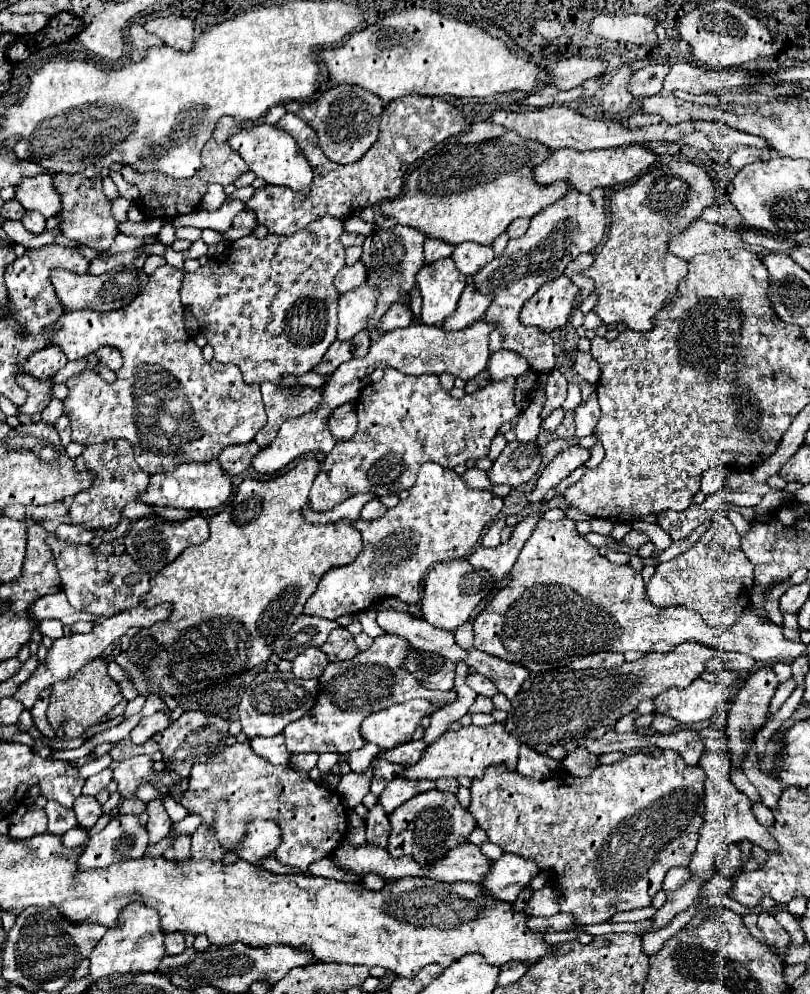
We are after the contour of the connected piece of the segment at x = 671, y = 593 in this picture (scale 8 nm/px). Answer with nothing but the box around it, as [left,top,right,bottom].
[646,517,754,627]

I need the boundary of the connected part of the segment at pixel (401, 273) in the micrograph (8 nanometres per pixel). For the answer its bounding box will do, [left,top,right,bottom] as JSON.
[360,225,424,341]

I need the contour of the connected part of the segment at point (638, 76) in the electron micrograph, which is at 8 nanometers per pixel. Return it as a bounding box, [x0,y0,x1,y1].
[630,65,668,97]

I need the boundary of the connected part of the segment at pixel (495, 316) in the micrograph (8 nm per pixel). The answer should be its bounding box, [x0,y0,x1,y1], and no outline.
[470,189,608,371]

